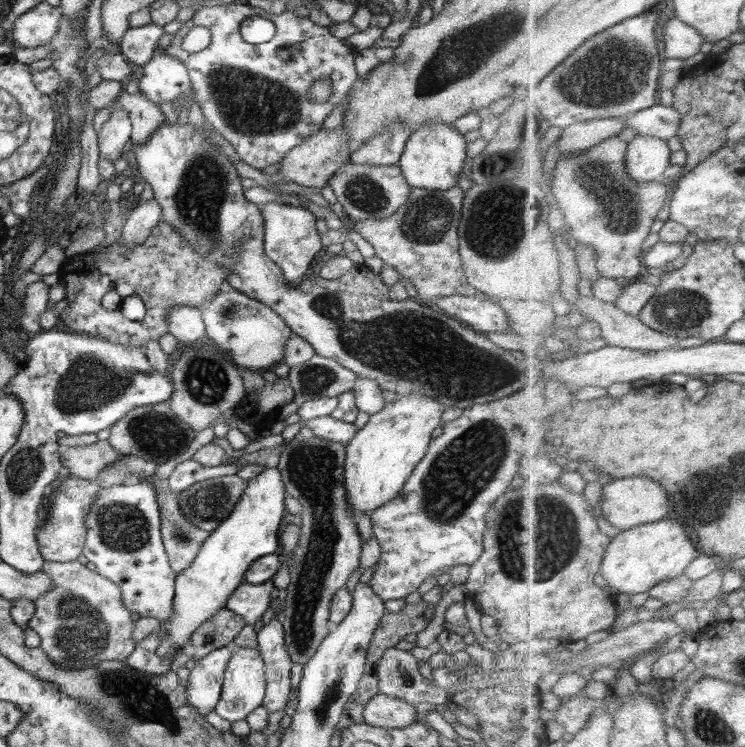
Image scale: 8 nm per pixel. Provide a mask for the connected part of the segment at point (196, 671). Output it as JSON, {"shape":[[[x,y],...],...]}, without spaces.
{"shape":[[[227,645],[212,650],[196,660],[194,668],[190,670],[186,694],[190,706],[194,706],[200,716],[207,717],[220,700],[224,671],[234,647]]]}

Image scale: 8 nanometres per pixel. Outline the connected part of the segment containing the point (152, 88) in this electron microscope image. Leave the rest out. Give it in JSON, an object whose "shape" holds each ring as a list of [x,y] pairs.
{"shape":[[[161,51],[142,67],[139,90],[156,104],[174,101],[179,95],[193,90],[188,71],[178,58]]]}

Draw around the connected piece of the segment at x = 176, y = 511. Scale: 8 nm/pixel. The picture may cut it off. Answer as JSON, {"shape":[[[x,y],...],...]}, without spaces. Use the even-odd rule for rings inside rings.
{"shape":[[[157,474],[148,475],[136,482],[155,484],[156,501],[160,505],[160,532],[170,564],[180,574],[196,558],[202,543],[209,533],[194,526],[180,510],[176,494],[170,491],[167,480],[161,480]]]}

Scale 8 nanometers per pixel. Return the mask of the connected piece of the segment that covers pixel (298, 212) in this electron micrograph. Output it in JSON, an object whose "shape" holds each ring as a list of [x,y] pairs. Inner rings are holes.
{"shape":[[[275,202],[265,203],[260,207],[264,218],[264,252],[283,272],[286,282],[298,283],[307,278],[312,260],[322,250],[321,235],[316,229],[317,217],[302,206]]]}

